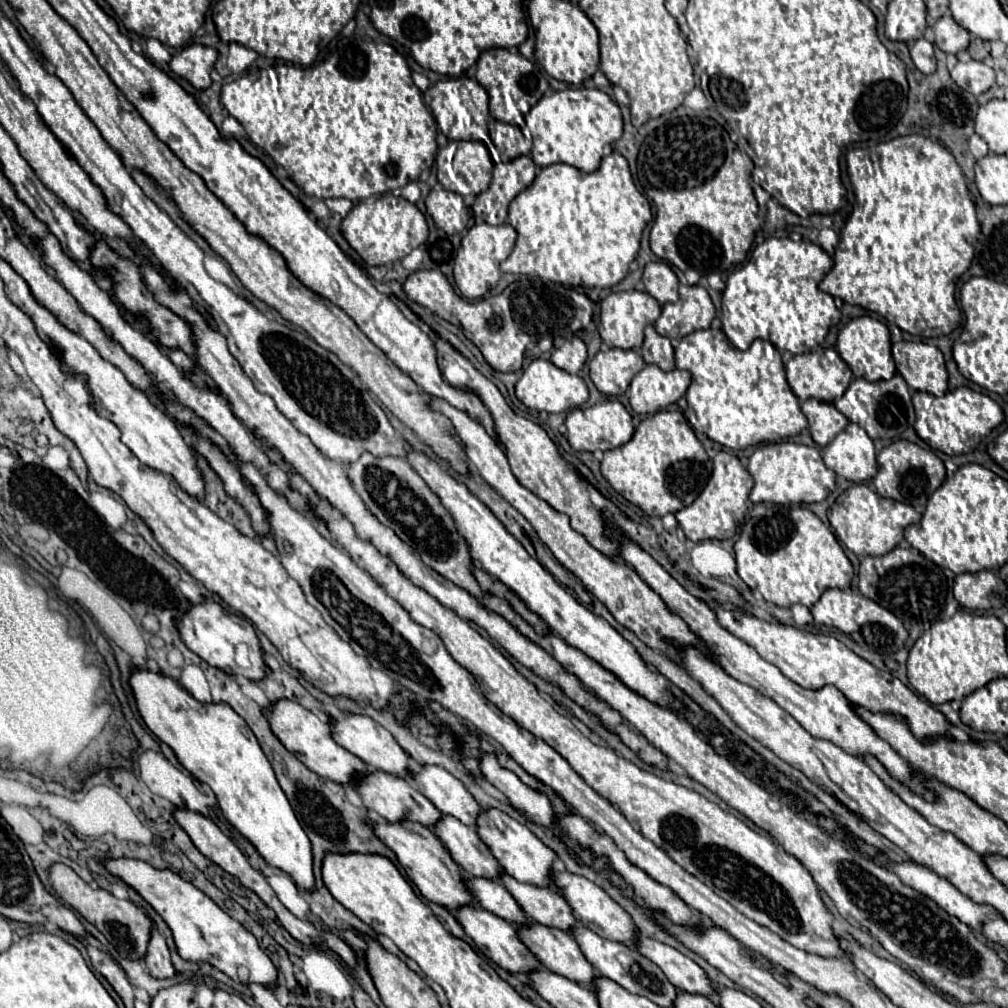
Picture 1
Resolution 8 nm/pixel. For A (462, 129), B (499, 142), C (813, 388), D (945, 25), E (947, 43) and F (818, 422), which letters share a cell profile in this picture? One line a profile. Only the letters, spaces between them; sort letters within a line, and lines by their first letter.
A
B
C
D E
F

